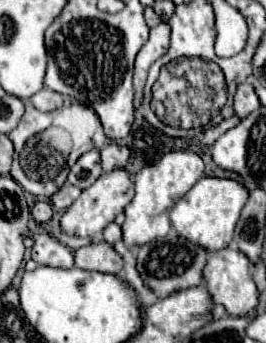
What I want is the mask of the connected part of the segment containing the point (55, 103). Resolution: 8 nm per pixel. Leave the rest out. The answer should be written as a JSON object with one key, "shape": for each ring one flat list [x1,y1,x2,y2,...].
{"shape":[[41,89,39,93,31,95,29,99,39,111,53,111,53,109,59,109,63,105,63,97,51,89]]}

